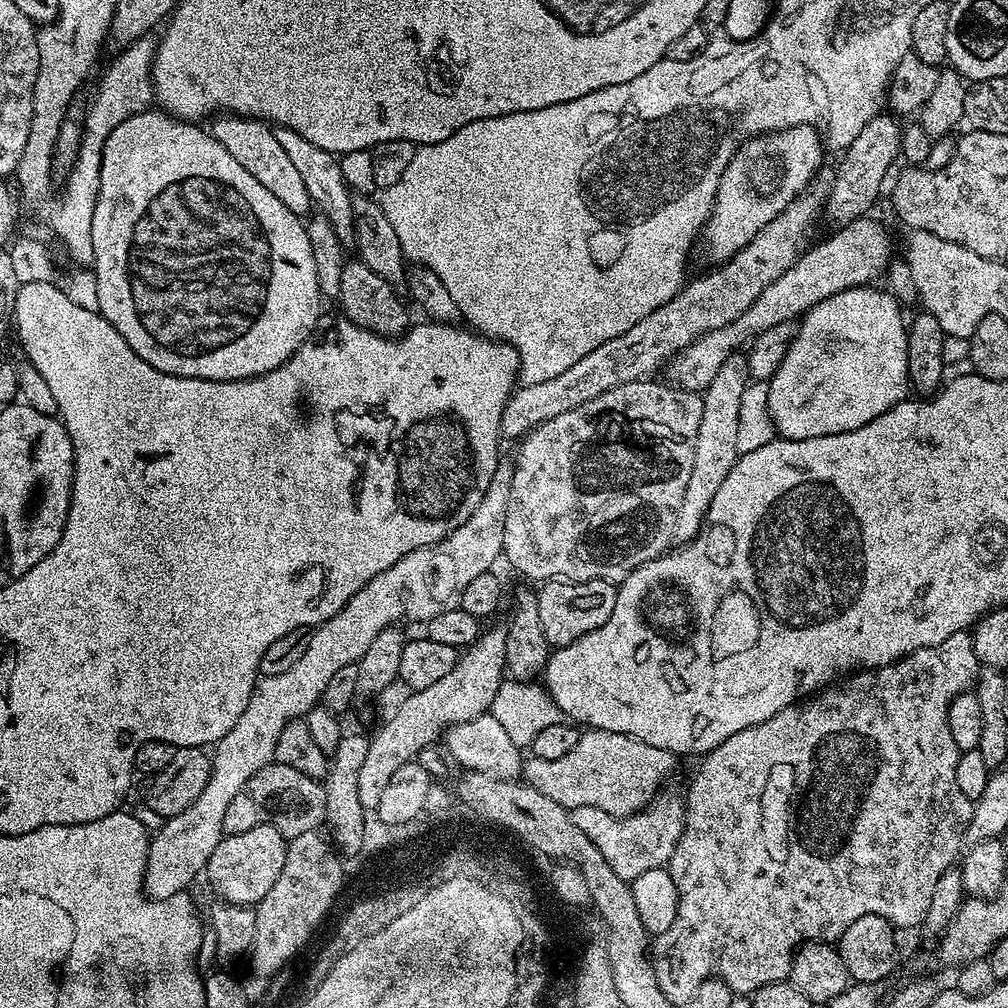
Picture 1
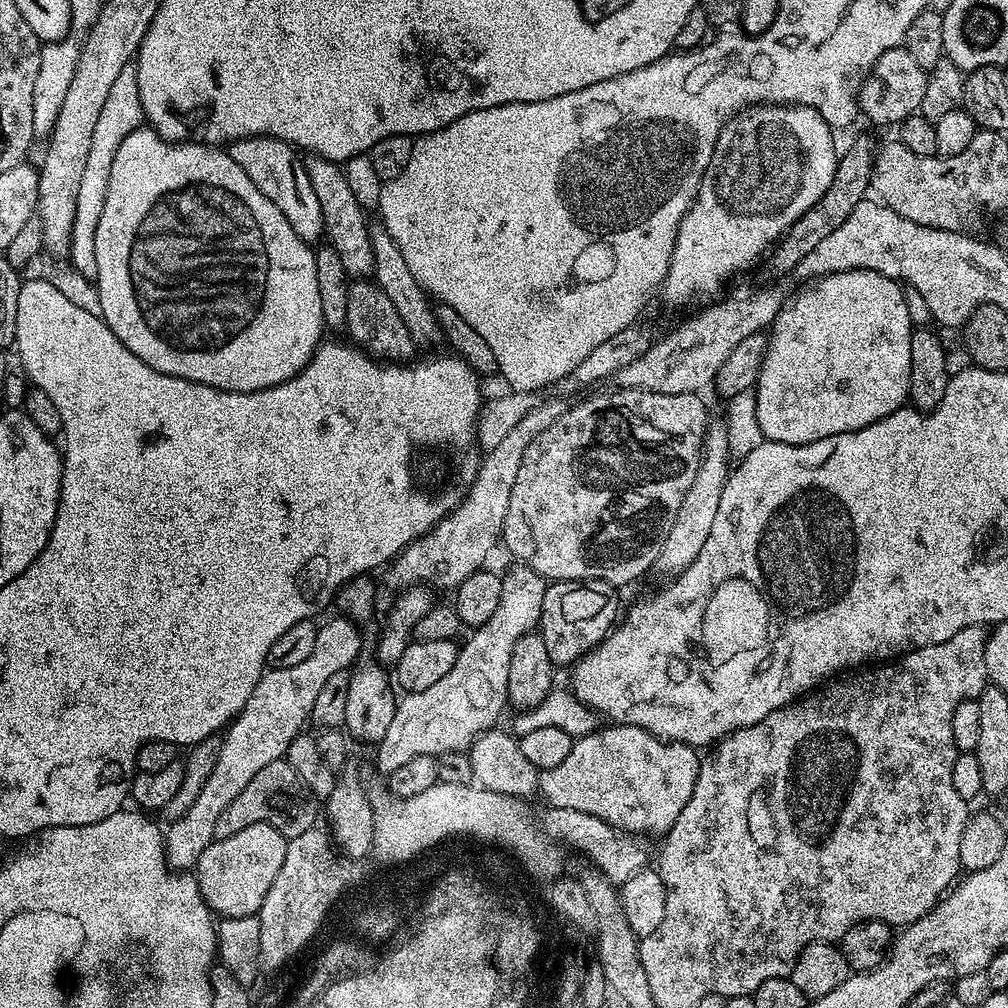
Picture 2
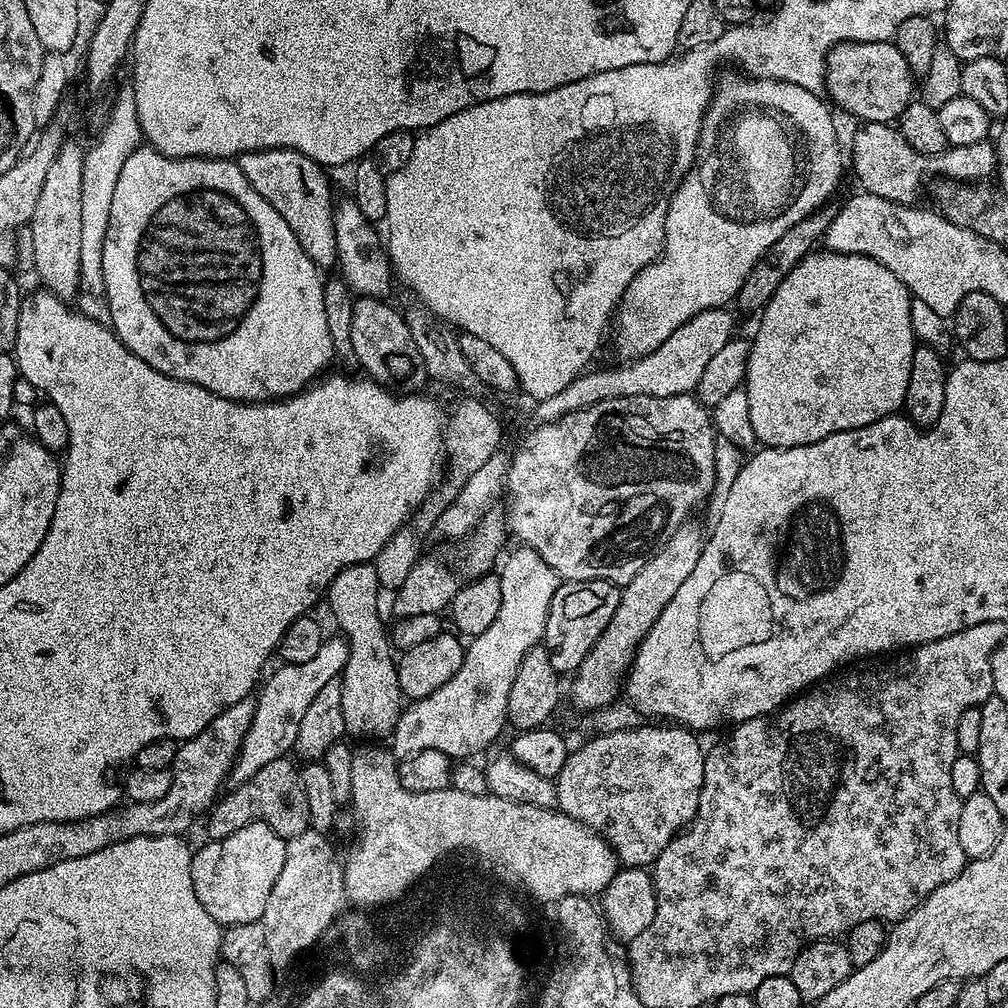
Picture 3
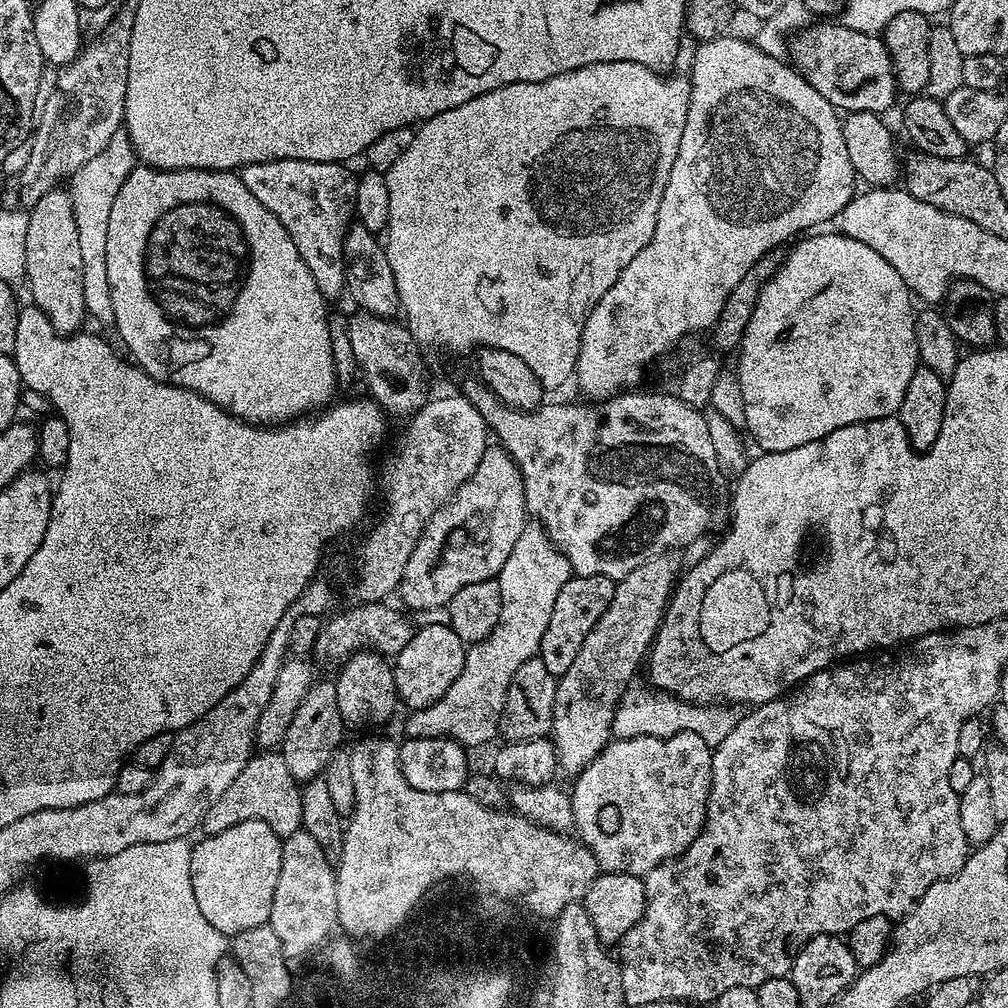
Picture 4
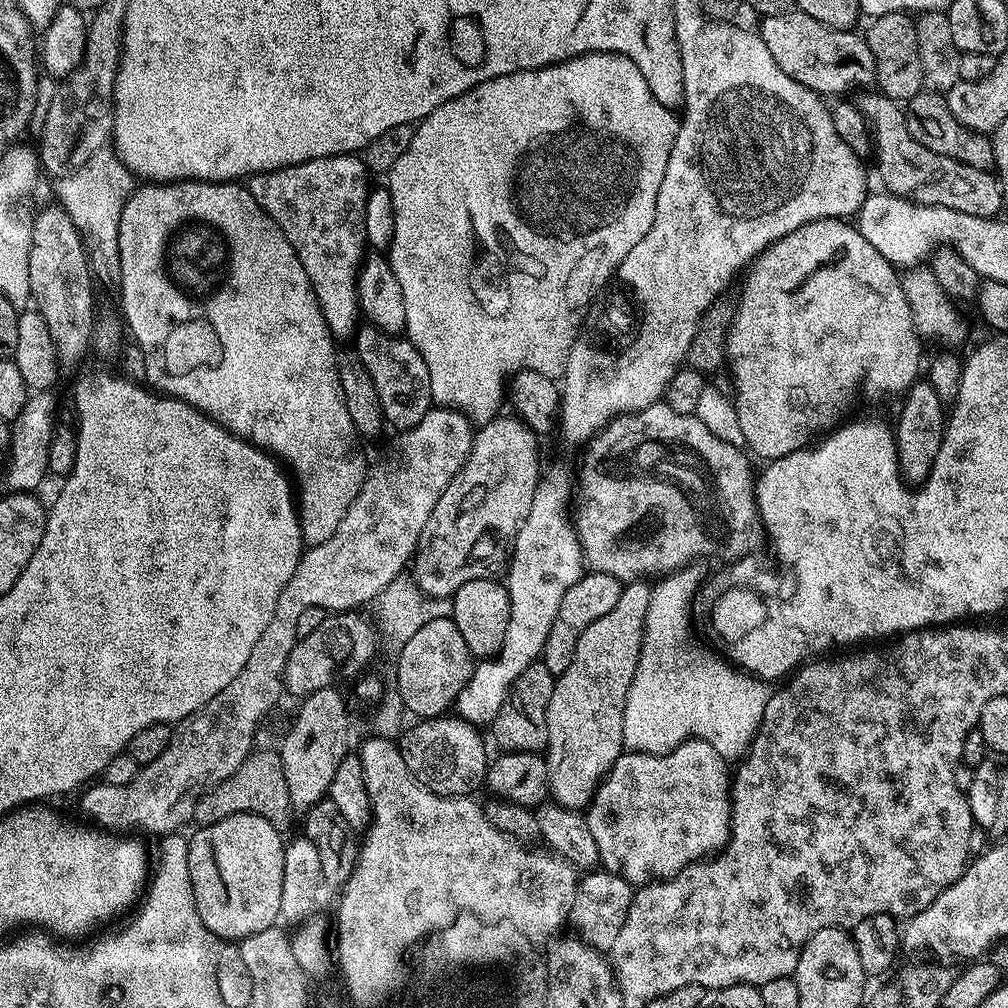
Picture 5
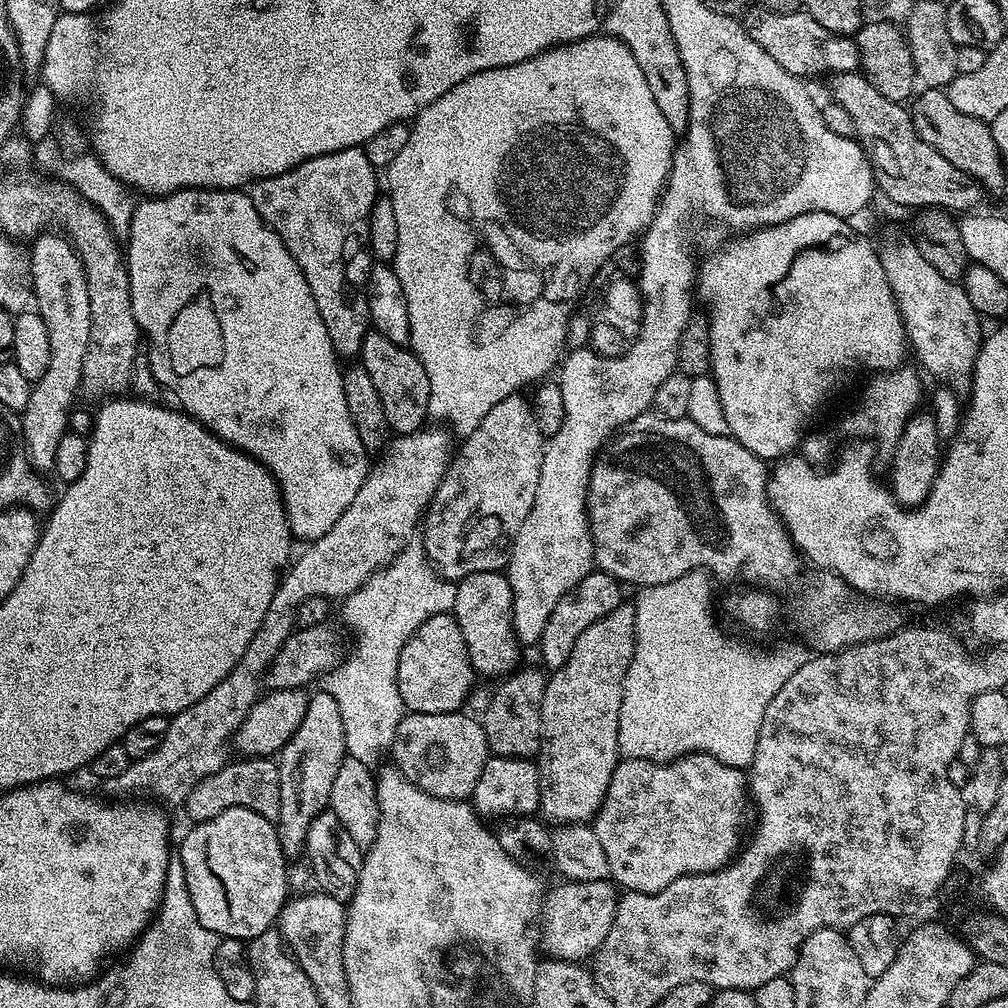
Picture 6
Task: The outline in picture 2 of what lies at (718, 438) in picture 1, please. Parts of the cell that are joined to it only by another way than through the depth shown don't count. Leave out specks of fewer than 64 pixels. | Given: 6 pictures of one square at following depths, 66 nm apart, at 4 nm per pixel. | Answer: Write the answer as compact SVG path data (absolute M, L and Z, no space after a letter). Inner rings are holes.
M713 419L709 423L704 435L704 444L700 448L700 465L694 474L694 482L690 486L690 490L686 490L686 498L682 498L682 506L678 506L678 514L674 514L674 522L666 534L666 542L662 542L662 546L660 547L660 553L654 565L655 571L679 574L686 570L686 566L690 566L690 562L694 562L694 558L698 558L698 553L702 550L706 537L710 534L710 526L714 526L714 517L718 511L718 502L722 498L722 486L726 486L726 482L728 481L728 473L730 471L728 460L730 461L731 456L732 451L730 450L728 425L723 419Z

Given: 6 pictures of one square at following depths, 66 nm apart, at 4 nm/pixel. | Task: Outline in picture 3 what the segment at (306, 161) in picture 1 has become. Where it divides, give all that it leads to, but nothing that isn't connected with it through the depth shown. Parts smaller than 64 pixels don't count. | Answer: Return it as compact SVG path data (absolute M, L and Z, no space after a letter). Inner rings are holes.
M337 199L332 210L334 222L334 242L336 243L336 263L339 279L348 283L348 289L357 297L369 296L375 300L387 297L394 285L392 261L388 258L385 241L376 233L377 225L358 210L355 200Z

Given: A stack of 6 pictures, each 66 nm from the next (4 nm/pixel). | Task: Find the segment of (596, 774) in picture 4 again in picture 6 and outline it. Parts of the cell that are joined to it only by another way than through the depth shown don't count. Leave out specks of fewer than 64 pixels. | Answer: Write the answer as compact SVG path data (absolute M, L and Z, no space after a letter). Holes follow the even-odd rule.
M690 752L687 756L680 757L679 760L661 762L659 760L629 760L621 759L616 765L614 774L610 778L610 786L606 790L606 798L602 806L594 817L594 827L598 834L598 842L602 842L602 851L606 854L609 877L621 889L630 892L657 892L666 890L670 882L674 882L683 876L693 876L699 872L716 872L720 868L726 867L736 859L742 848L742 841L746 836L744 823L750 820L750 789L748 787L748 777L745 769L731 768L722 762L713 760L710 754L705 752Z

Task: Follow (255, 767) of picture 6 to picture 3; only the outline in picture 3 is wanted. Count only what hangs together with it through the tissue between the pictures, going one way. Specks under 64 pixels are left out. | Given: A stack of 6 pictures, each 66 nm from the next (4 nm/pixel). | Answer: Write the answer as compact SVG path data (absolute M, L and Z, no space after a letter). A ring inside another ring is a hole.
M285 758L269 762L267 766L262 766L262 770L258 770L252 778L235 785L231 789L233 792L225 791L207 813L207 839L227 838L229 834L234 834L234 830L242 830L242 826L259 820L266 826L270 826L270 830L284 837L285 841L308 830L310 808L306 806L306 790L300 781L297 765L292 765L290 761L291 759Z

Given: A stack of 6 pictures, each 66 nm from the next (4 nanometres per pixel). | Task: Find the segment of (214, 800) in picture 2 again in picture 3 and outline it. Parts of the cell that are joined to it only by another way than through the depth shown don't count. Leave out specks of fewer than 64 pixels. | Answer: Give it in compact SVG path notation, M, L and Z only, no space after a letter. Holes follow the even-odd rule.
M343 635L325 639L324 645L310 658L310 662L301 664L281 663L280 669L272 677L263 681L259 689L260 696L255 697L256 709L254 710L254 722L250 722L250 730L246 730L246 738L242 738L240 755L236 763L232 765L230 780L233 785L246 782L267 766L269 762L285 759L295 749L298 736L298 726L302 724L302 718L306 715L306 709L318 690L326 686L326 682L337 679L346 666L348 656L348 642Z

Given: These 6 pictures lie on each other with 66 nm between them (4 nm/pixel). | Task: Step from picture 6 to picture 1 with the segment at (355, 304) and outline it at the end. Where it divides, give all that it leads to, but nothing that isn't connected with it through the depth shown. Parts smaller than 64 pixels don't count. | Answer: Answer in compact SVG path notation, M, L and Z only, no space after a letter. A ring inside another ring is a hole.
M220 114L220 117L210 125L210 131L213 138L222 142L222 147L230 150L230 155L252 177L262 182L262 186L266 186L266 190L270 190L274 198L279 198L295 216L304 218L309 215L312 200L306 194L306 182L302 182L302 177L299 176L298 170L294 170L286 150L282 150L275 131L265 121L250 116Z

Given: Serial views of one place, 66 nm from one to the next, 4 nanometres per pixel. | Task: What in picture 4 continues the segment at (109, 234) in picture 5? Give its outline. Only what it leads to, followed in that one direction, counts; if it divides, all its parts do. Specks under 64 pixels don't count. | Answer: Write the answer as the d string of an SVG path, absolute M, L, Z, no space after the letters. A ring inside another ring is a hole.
M121 130L114 134L110 139L110 144L100 154L91 158L90 162L70 177L72 209L74 218L78 222L78 246L82 250L82 298L85 313L111 314L114 310L114 298L110 298L110 278L106 274L106 226L110 226L110 210L114 207L114 197L117 196L118 190L122 190L122 182L126 182L126 178L132 173L133 168L137 167L137 164L136 151L132 149L127 132Z

